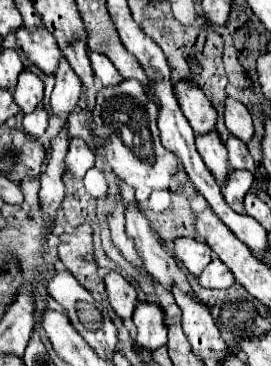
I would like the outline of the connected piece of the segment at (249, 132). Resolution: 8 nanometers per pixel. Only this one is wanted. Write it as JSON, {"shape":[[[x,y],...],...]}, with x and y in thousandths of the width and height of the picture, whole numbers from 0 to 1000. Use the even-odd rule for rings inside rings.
{"shape":[[[841,268],[834,273],[834,306],[827,306],[827,328],[834,328],[834,350],[849,355],[856,372],[871,372],[878,383],[893,383],[900,393],[915,393],[937,372],[937,344],[930,344],[930,317],[915,306],[915,295],[863,273]]]}

